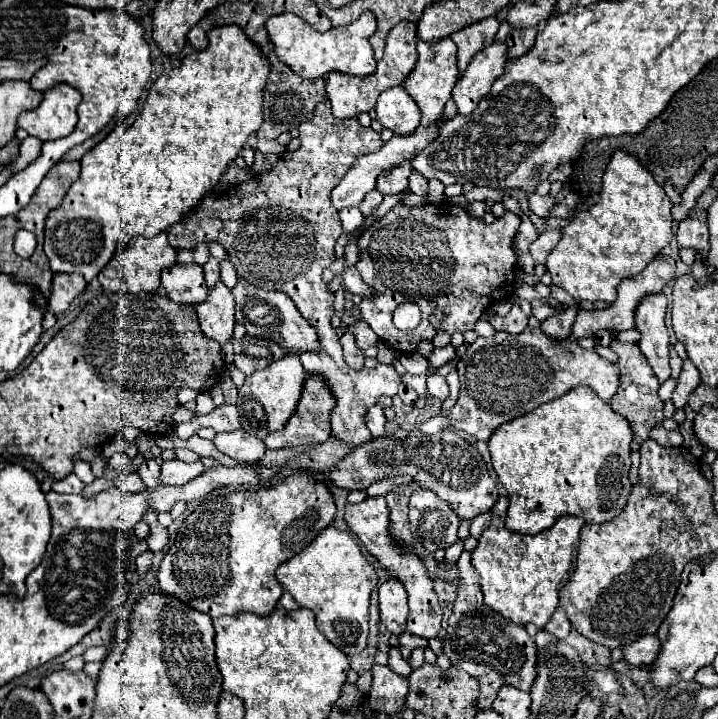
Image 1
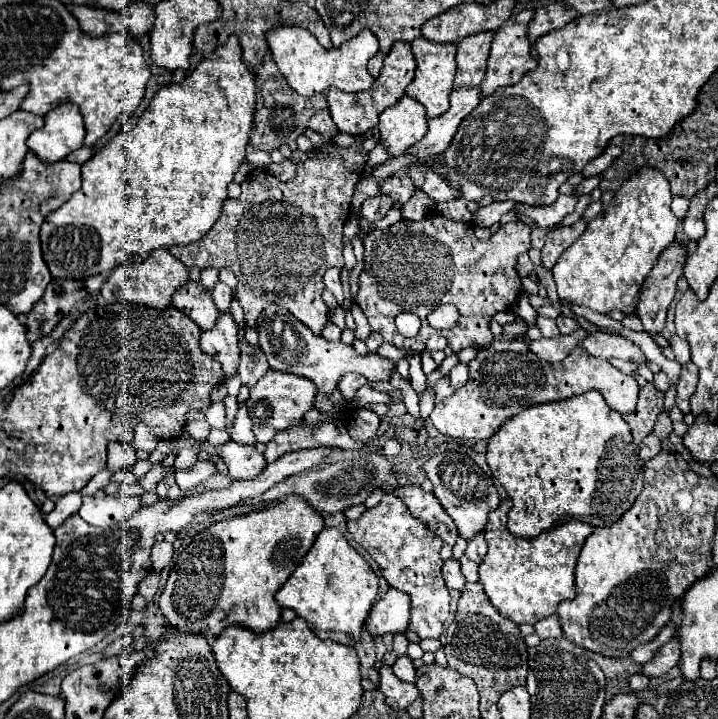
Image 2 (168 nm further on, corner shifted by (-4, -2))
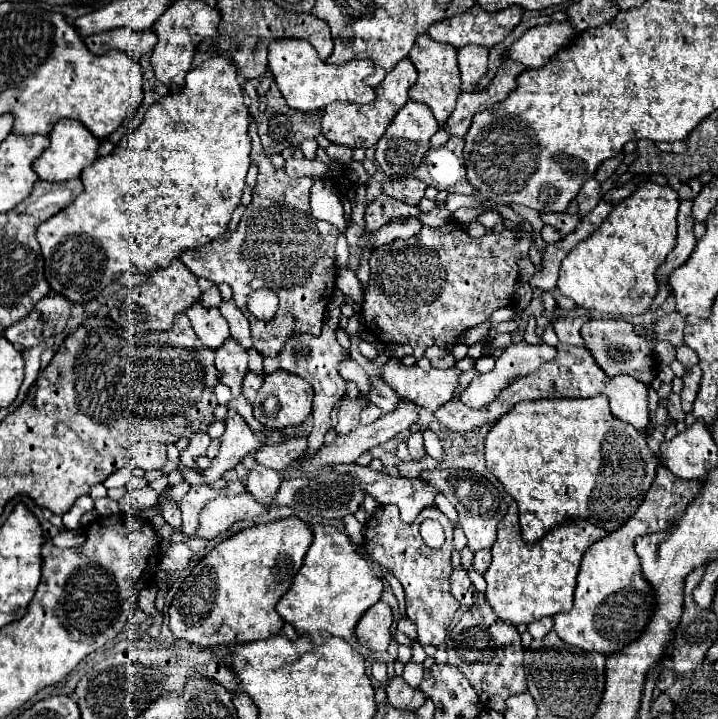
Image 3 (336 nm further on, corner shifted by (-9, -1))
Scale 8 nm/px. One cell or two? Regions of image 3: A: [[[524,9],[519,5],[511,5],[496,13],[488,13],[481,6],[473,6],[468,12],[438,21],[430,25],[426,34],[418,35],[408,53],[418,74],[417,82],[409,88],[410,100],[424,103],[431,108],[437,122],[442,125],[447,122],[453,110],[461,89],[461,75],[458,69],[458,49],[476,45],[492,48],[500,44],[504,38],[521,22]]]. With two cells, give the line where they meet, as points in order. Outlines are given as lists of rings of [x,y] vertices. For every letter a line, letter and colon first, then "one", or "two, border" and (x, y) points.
A: two, border (426, 34), (442, 42), (457, 49)

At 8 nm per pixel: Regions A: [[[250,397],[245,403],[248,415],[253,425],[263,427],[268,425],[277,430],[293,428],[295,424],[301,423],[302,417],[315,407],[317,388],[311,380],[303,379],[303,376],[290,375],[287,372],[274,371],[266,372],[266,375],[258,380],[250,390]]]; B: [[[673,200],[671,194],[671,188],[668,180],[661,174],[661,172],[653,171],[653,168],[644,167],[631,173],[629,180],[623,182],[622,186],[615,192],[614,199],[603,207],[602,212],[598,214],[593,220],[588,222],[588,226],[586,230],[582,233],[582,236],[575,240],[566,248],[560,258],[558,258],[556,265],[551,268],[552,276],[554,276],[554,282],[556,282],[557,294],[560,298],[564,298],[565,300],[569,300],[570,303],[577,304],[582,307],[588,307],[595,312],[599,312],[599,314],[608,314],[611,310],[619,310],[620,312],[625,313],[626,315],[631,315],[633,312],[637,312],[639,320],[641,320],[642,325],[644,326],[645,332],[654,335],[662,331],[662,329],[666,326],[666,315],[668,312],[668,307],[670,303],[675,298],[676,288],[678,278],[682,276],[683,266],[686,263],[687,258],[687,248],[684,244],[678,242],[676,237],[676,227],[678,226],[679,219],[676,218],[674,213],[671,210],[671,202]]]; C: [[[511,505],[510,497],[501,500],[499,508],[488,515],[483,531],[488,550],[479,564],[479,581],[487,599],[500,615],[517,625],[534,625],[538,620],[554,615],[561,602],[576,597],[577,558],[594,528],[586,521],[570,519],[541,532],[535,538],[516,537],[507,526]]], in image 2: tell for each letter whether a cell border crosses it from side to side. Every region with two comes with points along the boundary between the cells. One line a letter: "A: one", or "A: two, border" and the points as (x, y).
A: one
B: two, border (675, 241), (672, 241), (659, 254), (643, 279), (637, 304), (634, 308), (635, 311)
C: one

